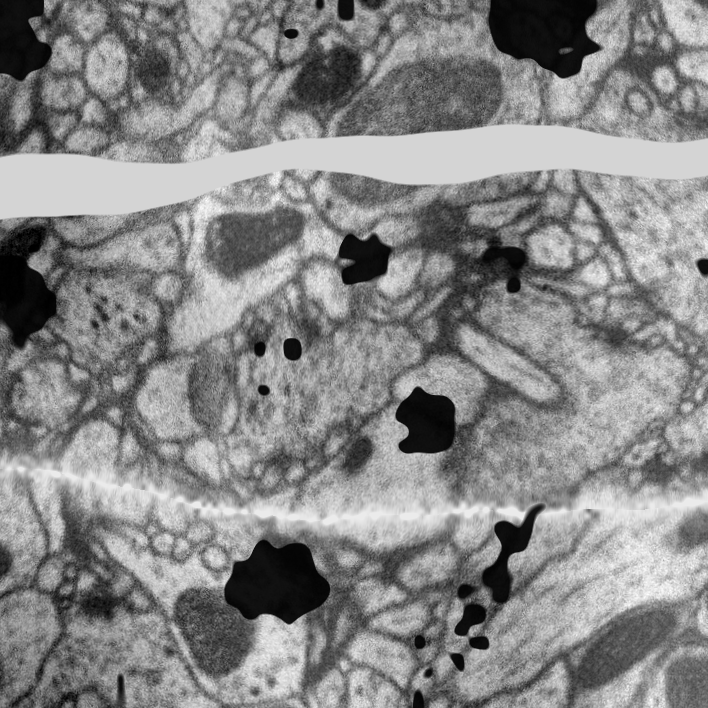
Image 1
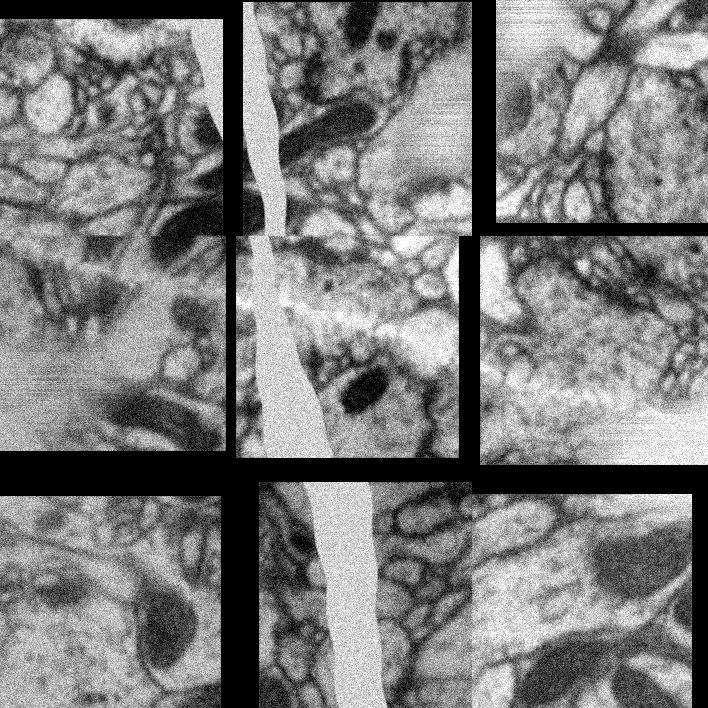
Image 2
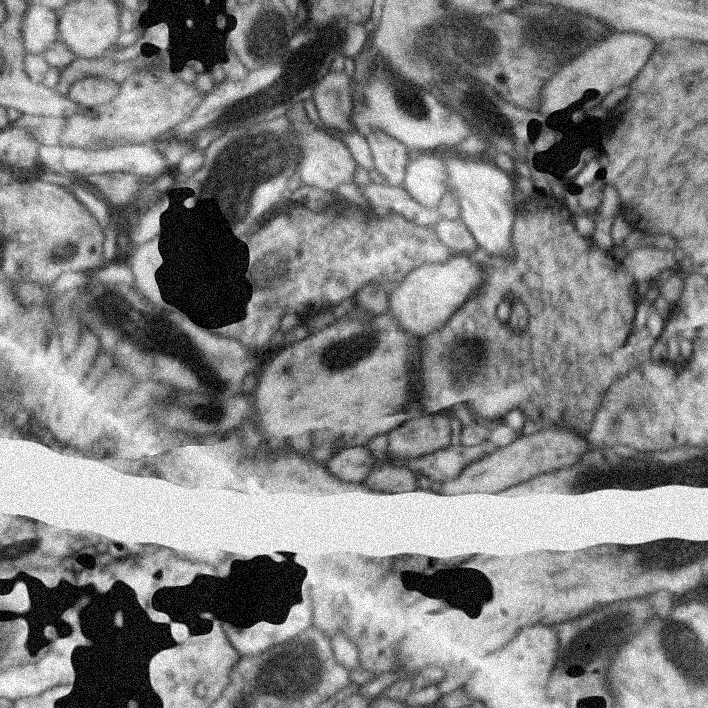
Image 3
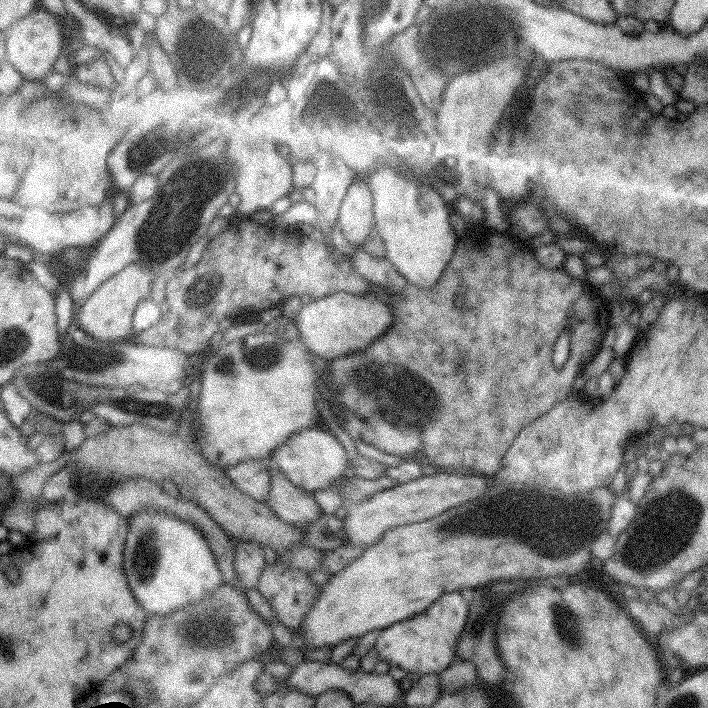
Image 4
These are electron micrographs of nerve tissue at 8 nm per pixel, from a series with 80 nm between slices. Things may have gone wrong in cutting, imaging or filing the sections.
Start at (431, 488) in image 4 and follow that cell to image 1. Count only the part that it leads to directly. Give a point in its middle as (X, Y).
(553, 530)

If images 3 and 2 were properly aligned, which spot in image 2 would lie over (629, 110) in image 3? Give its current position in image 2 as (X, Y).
(614, 149)

